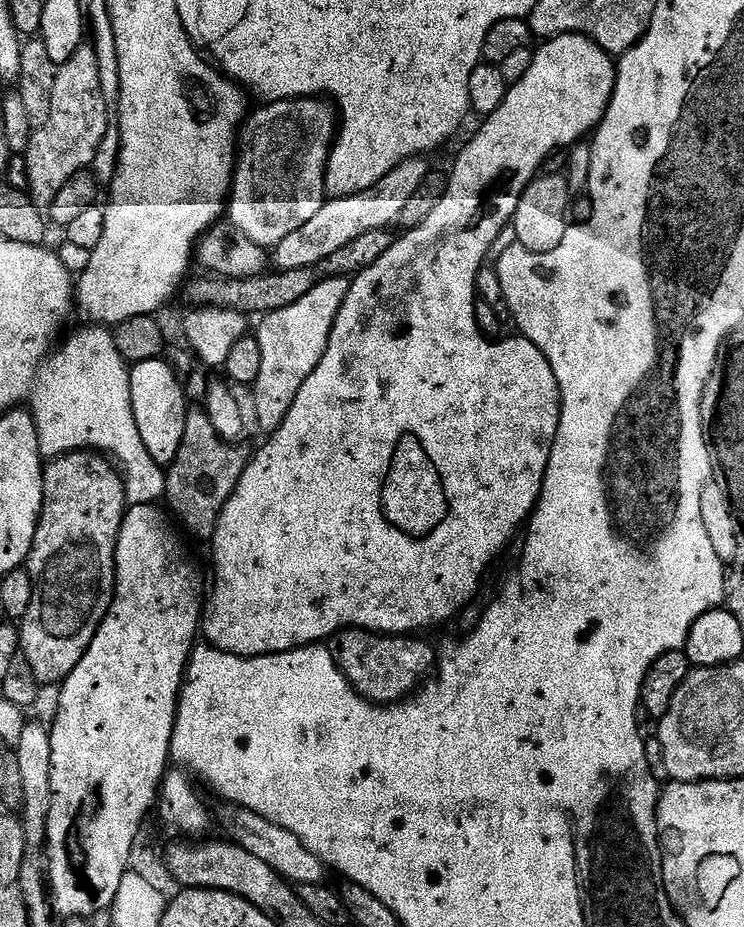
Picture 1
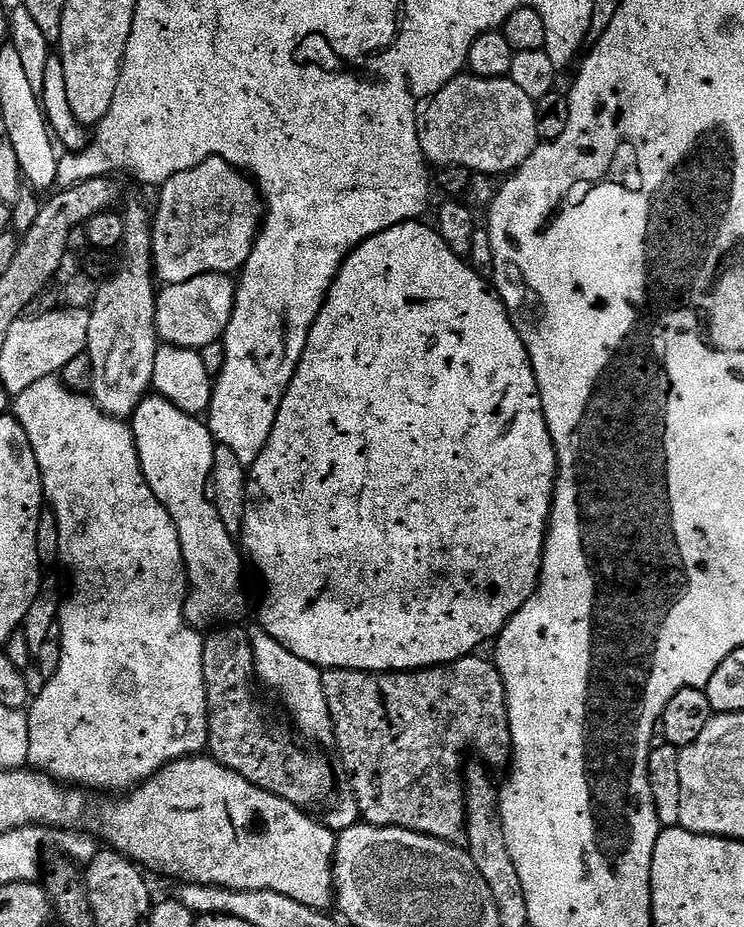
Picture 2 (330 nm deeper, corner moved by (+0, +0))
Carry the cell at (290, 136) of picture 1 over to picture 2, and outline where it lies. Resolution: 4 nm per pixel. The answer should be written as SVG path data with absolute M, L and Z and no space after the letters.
M212 156L182 174L174 174L159 192L160 205L154 208L152 220L152 262L161 285L190 282L190 278L211 272L236 274L243 269L256 245L256 235L260 233L266 211L255 183L245 173Z

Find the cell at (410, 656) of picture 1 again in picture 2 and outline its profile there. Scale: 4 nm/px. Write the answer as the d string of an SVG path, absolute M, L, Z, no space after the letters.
M480 654L464 656L461 660L455 660L452 664L445 664L438 668L422 668L414 672L355 672L349 668L334 668L323 673L324 677L324 693L326 694L326 702L330 710L330 718L332 719L332 731L334 733L334 748L340 751L340 760L344 763L344 768L348 771L348 780L352 783L351 795L354 797L356 804L360 808L360 820L365 824L373 824L379 828L405 828L406 830L414 830L418 834L426 834L432 836L435 840L445 840L448 844L457 846L463 845L468 839L466 830L464 829L464 774L463 767L466 763L468 751L473 748L474 751L480 752L479 759L487 764L489 769L497 770L496 768L507 769L512 763L512 735L510 734L510 726L508 725L508 691L504 689L502 682L502 674L495 666L491 659L483 660Z

